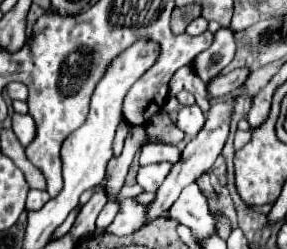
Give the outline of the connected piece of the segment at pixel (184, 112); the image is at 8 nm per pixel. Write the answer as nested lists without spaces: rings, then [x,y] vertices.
[[[190,105],[190,107],[180,107],[178,111],[178,121],[176,125],[188,135],[188,137],[196,137],[198,131],[204,125],[204,113],[202,109],[198,109],[198,105]]]

